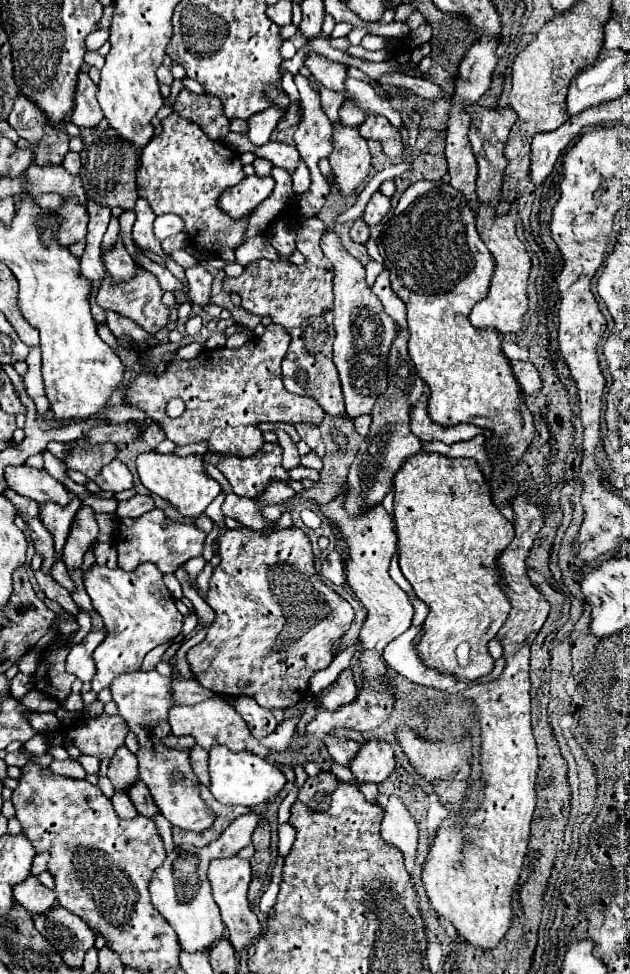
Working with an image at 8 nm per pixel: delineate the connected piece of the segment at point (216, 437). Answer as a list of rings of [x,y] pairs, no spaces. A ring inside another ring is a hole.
[[[270,323],[260,337],[248,339],[240,349],[204,349],[196,359],[192,361],[182,361],[176,359],[168,363],[162,375],[148,371],[136,375],[136,379],[124,389],[122,401],[130,407],[142,409],[154,423],[158,423],[166,437],[174,441],[176,445],[188,445],[188,443],[198,443],[198,441],[208,441],[208,449],[216,453],[226,453],[226,455],[236,455],[236,457],[252,457],[264,443],[262,431],[258,429],[258,423],[262,421],[278,421],[278,423],[314,423],[318,425],[324,419],[322,407],[312,399],[312,397],[302,397],[294,395],[284,389],[282,379],[280,379],[280,361],[284,359],[286,351],[290,345],[290,335],[282,325]],[[172,397],[180,397],[186,403],[186,411],[178,419],[170,419],[166,415],[166,403]]]

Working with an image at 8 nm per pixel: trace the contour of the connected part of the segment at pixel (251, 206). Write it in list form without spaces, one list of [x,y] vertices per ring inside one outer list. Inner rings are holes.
[[[250,175],[236,187],[230,187],[222,193],[220,197],[220,207],[230,213],[230,217],[246,217],[246,213],[254,211],[274,189],[274,179],[272,175],[258,177]]]

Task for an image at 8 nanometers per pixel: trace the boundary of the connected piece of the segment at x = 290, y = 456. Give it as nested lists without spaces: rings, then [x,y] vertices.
[[[276,431],[278,435],[278,443],[284,449],[284,457],[282,457],[282,467],[284,469],[292,469],[300,463],[300,455],[298,455],[298,447],[294,445],[294,441],[290,439],[290,435],[286,431]]]

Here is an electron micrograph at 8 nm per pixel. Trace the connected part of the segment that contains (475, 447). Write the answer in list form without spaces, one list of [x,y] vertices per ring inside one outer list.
[[[476,435],[468,441],[460,441],[454,445],[446,445],[446,443],[424,443],[424,451],[434,451],[440,453],[444,457],[450,459],[474,459],[480,465],[482,475],[486,477],[486,481],[492,477],[492,461],[490,461],[490,453],[484,447],[484,437]]]

